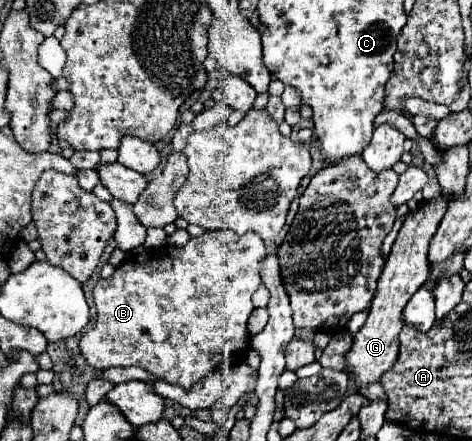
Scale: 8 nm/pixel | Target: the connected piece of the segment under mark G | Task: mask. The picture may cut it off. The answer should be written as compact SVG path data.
M440 194L432 198L430 202L424 202L418 210L410 212L398 232L398 238L392 246L392 252L384 264L384 270L380 274L378 290L372 300L372 310L366 320L366 324L354 334L354 344L350 352L346 354L348 358L348 374L356 380L356 386L360 388L362 384L370 384L380 380L380 376L392 368L392 364L398 358L398 346L400 346L400 330L404 328L402 322L402 312L404 306L408 304L408 298L422 288L428 280L428 244L440 224L440 218L444 216L448 208L448 196Z

